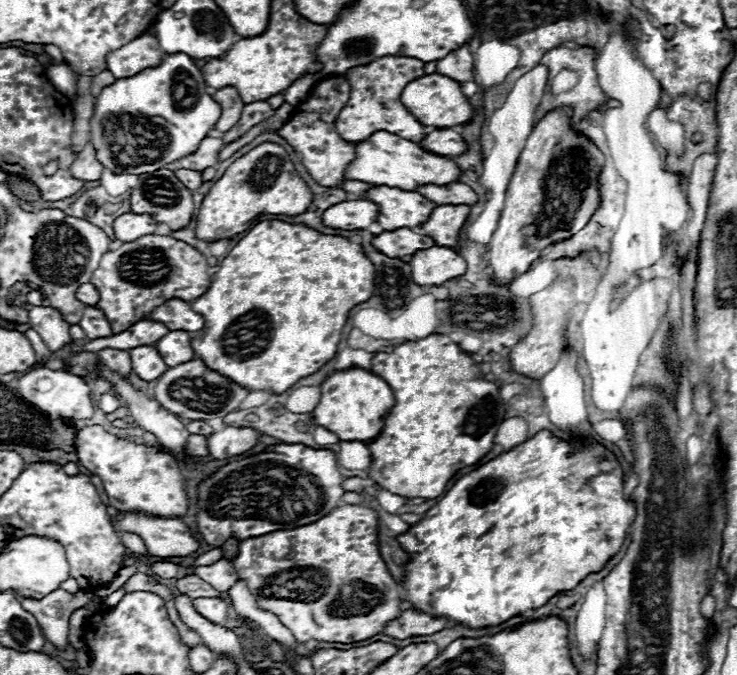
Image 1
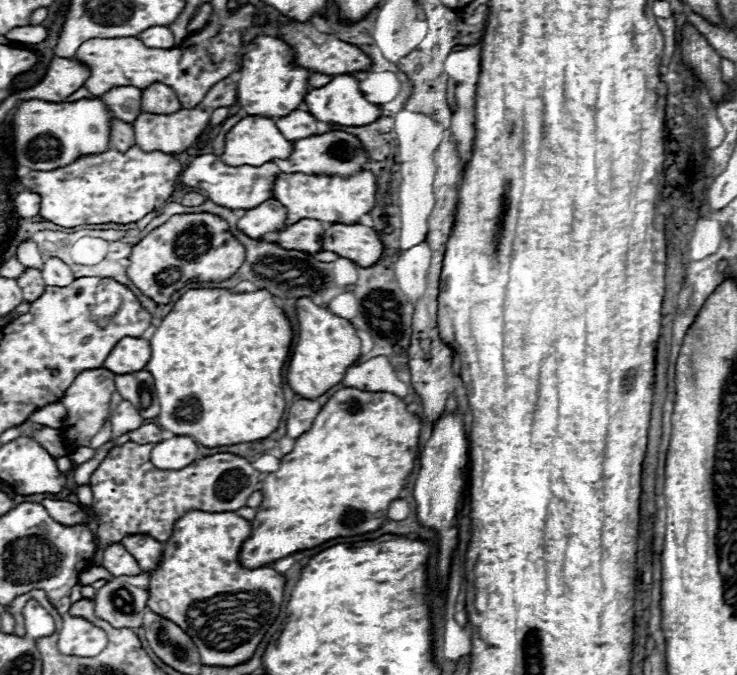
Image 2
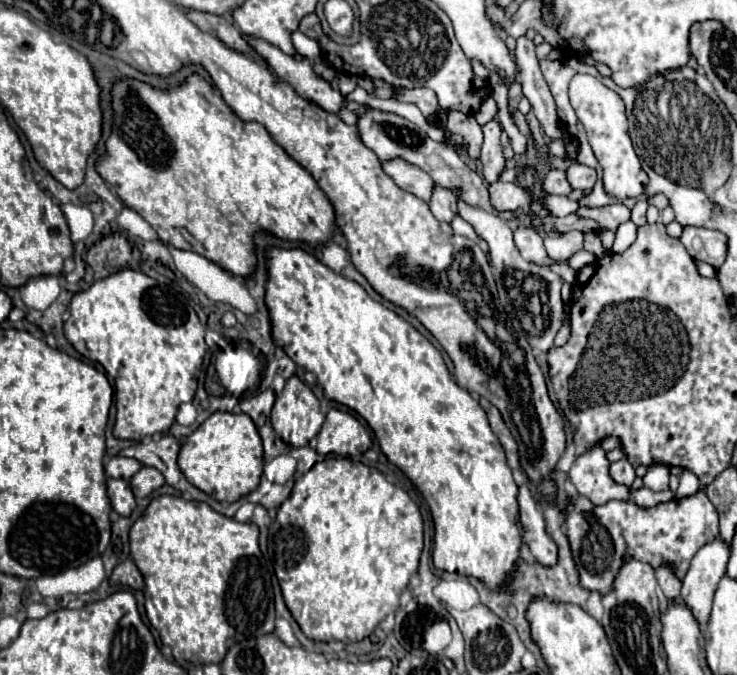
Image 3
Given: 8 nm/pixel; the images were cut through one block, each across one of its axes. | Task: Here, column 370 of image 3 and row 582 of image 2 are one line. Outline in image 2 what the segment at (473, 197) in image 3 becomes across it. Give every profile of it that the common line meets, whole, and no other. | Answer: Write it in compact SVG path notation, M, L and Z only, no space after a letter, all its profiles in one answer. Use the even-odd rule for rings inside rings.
M138 574L136 578L114 578L94 596L96 616L110 622L114 628L138 628L148 610L148 584L150 576Z

